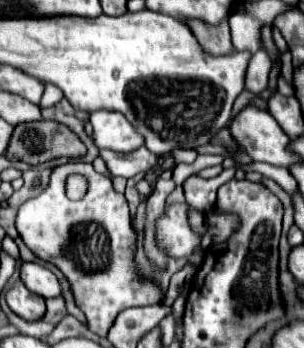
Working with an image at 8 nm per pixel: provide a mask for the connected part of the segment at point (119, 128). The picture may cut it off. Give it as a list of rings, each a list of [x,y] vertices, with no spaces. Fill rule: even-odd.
[[[93,111],[91,125],[93,141],[99,149],[131,153],[133,149],[139,149],[145,143],[145,139],[139,137],[141,133],[137,133],[127,121],[127,117],[119,111]]]

